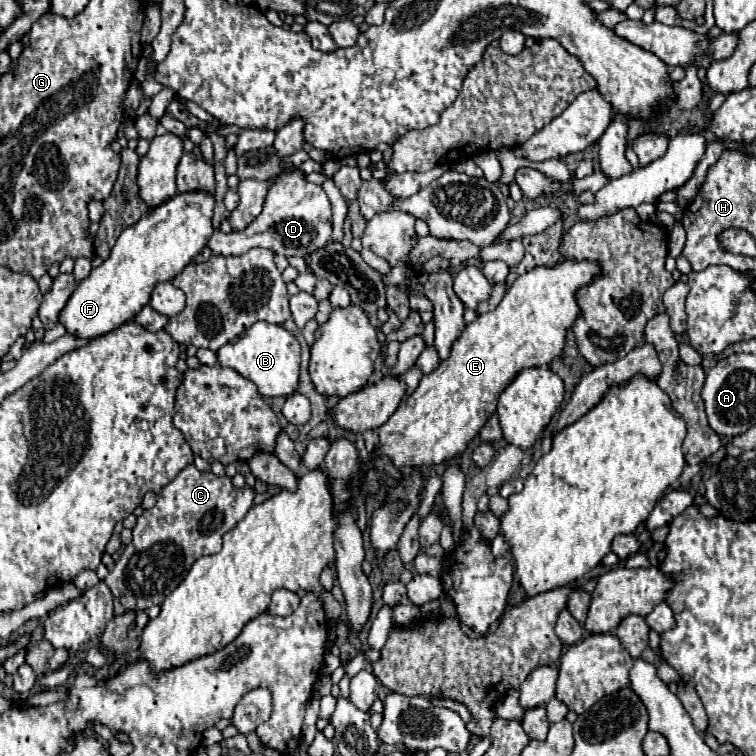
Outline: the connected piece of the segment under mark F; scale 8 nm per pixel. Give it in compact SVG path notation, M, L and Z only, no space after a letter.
M205 190L175 194L151 208L133 226L121 232L111 256L99 268L93 268L89 278L77 284L59 322L67 326L67 332L97 338L135 318L149 302L155 284L173 280L207 246L207 240L213 234L213 208L215 196Z

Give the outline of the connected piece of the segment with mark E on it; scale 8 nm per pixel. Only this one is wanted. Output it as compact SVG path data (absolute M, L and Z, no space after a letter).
M561 260L553 266L535 266L533 270L521 274L515 284L505 292L503 300L493 312L481 314L475 322L471 322L463 334L453 344L451 356L439 364L439 368L431 374L425 374L417 386L417 390L407 396L395 414L379 428L379 444L377 452L387 456L397 468L401 466L417 466L421 468L431 464L441 464L447 458L461 454L469 440L481 430L487 422L489 414L495 412L497 400L501 392L513 382L513 378L523 368L545 366L561 356L567 328L571 330L573 322L581 314L577 304L577 292L583 286L589 286L595 278L601 276L601 264L597 260Z

